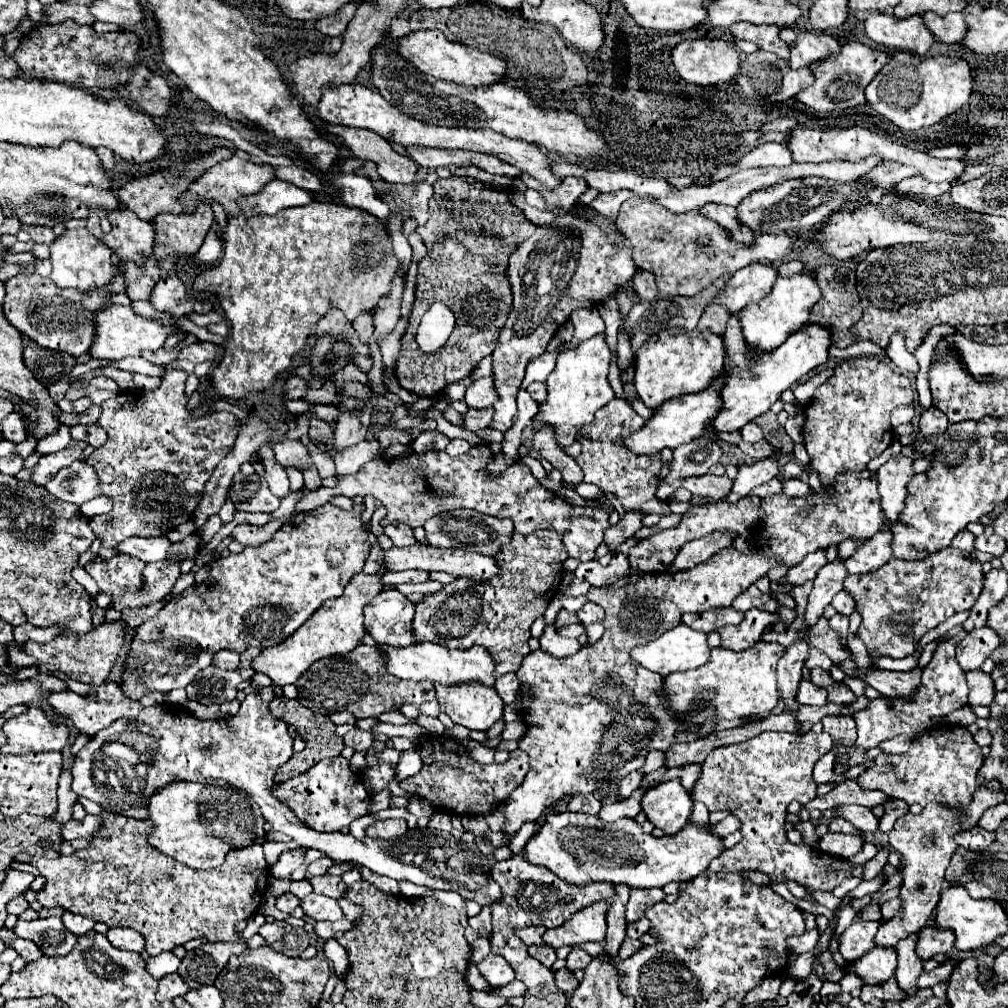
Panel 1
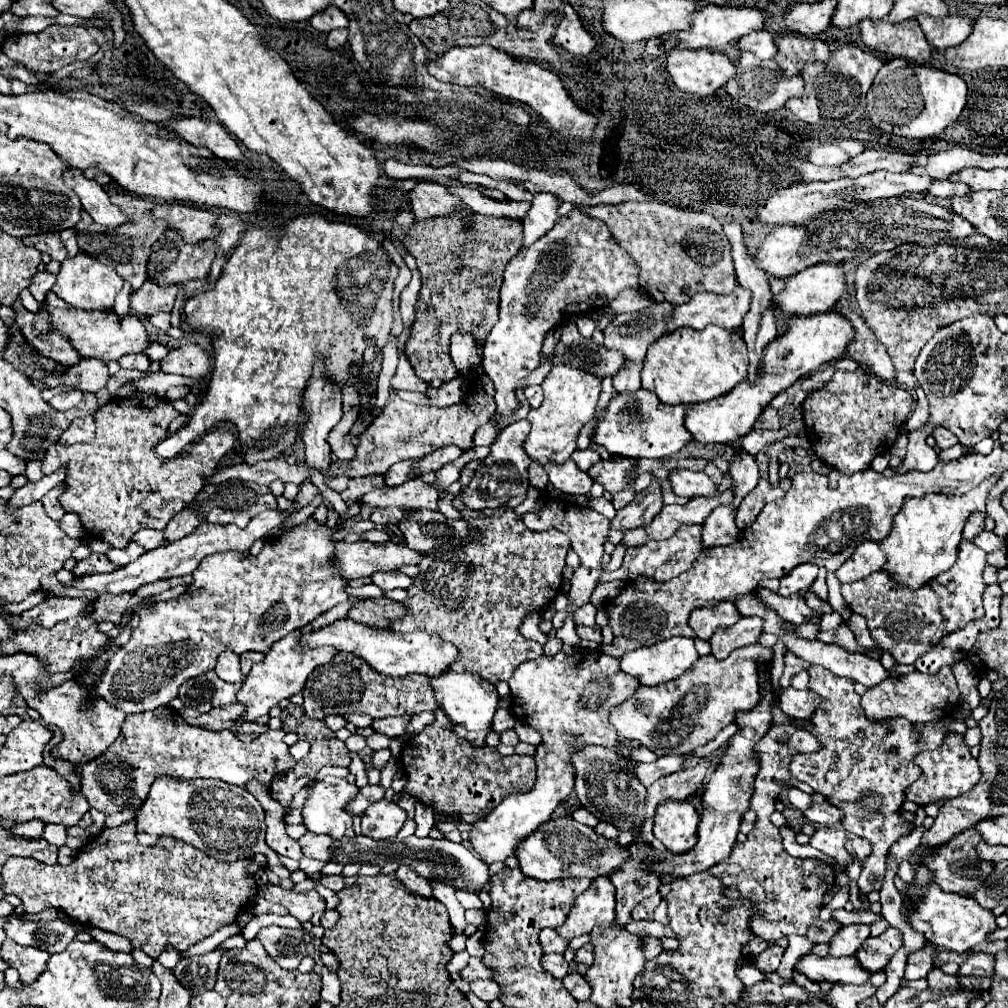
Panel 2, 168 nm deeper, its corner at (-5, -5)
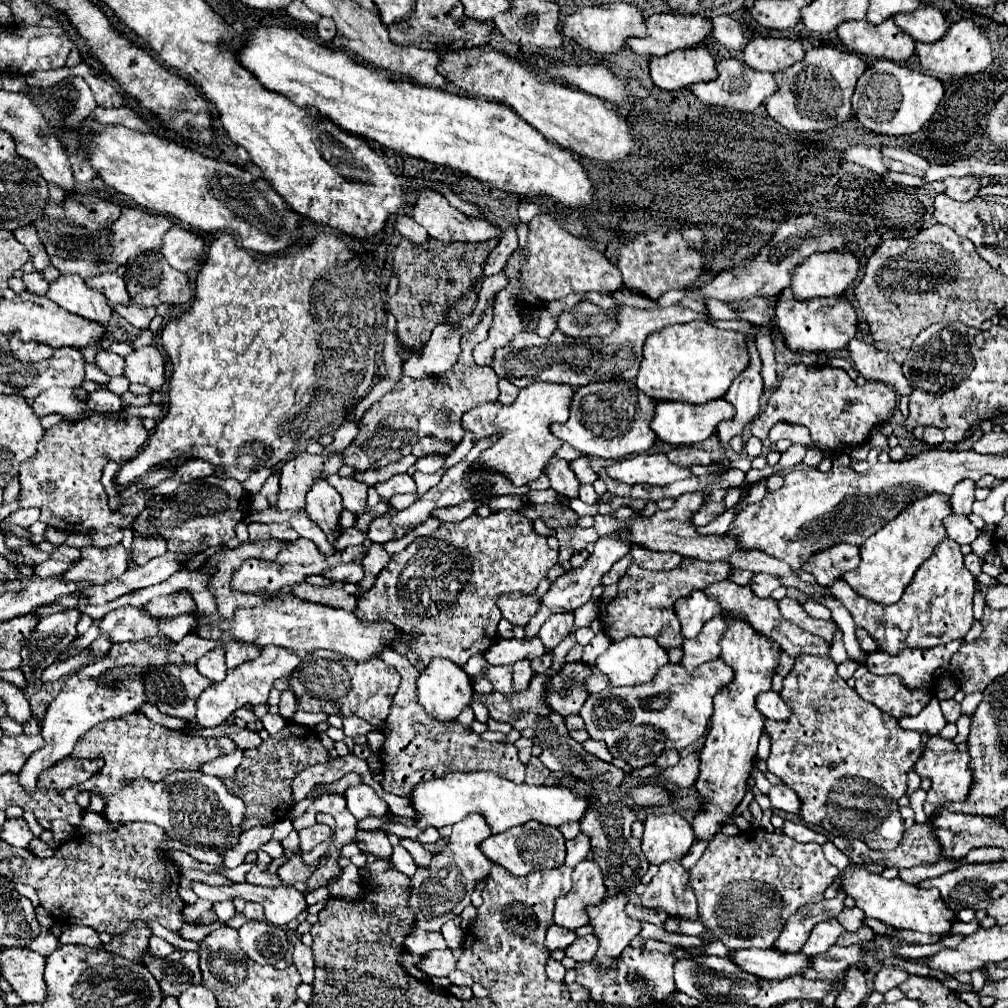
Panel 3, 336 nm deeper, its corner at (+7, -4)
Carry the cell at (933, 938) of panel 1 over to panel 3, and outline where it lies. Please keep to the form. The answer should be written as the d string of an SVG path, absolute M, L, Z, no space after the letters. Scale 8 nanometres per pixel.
M883 966L875 976L873 990L885 994L887 990L898 987L907 976L909 972L901 966Z

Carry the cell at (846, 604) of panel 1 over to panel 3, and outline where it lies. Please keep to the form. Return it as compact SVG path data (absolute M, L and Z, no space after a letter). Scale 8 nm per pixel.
M857 628L857 642L859 642L859 646L861 646L865 652L875 652L875 650L877 650L875 640L873 640L867 632L863 632L861 628Z

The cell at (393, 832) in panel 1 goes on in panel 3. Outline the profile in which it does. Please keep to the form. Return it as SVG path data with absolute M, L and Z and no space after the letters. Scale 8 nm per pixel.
M359 784L359 786L351 786L345 790L345 800L347 800L347 808L353 812L353 816L357 820L365 820L365 818L383 818L389 814L389 806L383 798L377 796L377 792L367 786L367 784Z

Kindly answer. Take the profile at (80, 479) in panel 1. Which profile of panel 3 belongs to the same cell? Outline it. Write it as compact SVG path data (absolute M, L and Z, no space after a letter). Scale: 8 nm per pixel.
M19 508L7 518L7 522L15 522L15 524L21 524L25 528L29 528L37 520L39 520L39 510L37 508Z

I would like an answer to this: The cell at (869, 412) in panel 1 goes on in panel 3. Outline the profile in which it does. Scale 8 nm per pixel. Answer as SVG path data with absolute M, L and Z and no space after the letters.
M793 364L783 372L781 384L771 394L765 412L753 420L751 432L763 440L769 434L769 428L777 422L801 424L809 428L813 444L817 444L823 452L841 454L847 448L867 442L871 430L893 416L895 406L897 394L883 382L857 386L841 368Z

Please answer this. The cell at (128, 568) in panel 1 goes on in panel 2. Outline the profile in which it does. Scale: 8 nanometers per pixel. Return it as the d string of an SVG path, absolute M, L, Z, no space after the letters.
M91 553L87 559L77 561L73 575L83 575L83 573L111 573L113 569L117 569L117 565L113 565L105 555L99 553Z

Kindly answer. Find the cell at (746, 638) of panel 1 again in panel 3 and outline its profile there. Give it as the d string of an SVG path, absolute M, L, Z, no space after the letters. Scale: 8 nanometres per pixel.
M715 616L711 622L707 622L703 626L703 630L699 632L697 638L693 640L685 640L683 642L683 660L681 664L687 670L695 670L699 664L705 664L709 660L719 658L721 648L719 648L719 640L723 638L723 634L727 632L727 620L725 616Z

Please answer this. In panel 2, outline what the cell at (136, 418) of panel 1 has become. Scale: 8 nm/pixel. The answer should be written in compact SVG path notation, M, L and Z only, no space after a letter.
M113 399L111 403L99 407L93 415L95 419L95 439L91 443L51 443L47 447L45 459L43 459L43 473L51 475L59 467L67 465L65 483L67 489L59 495L59 503L67 513L79 515L83 527L89 533L95 533L103 541L111 543L115 549L125 549L131 541L133 533L139 529L163 529L171 517L181 513L187 503L193 501L193 497L199 493L199 489L205 485L205 477L213 475L219 461L233 449L235 435L231 431L219 429L213 433L203 435L199 443L187 445L187 449L177 459L161 459L155 453L155 445L167 437L167 425L179 415L167 401L153 399L155 407L141 407L137 403L139 399Z

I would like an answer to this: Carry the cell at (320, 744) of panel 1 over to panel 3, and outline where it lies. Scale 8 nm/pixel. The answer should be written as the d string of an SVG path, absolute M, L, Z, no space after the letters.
M287 720L285 728L277 736L269 736L259 748L247 750L243 762L237 766L235 782L227 782L229 792L239 794L247 804L247 816L243 820L243 830L259 824L275 824L289 814L291 808L291 782L293 778L311 764L329 762L331 756L317 738L317 732L309 726Z

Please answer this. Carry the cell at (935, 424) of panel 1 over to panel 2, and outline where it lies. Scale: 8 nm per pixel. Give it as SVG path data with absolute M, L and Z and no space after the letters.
M945 427L933 429L933 437L935 437L935 443L937 443L939 449L947 449L947 447L957 443L957 437L949 429L945 429Z

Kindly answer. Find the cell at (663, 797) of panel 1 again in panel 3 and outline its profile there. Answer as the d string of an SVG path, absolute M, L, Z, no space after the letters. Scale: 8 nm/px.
M649 814L641 838L643 854L651 864L681 860L693 844L693 828L679 814Z

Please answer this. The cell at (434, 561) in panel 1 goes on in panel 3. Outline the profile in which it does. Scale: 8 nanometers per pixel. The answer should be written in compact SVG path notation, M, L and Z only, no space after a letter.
M299 538L299 540L291 542L291 548L283 550L281 556L279 556L279 560L275 560L275 562L253 560L253 562L243 564L243 568L239 568L239 572L235 572L235 580L231 584L235 584L235 588L243 588L243 592L257 592L259 590L259 592L269 592L271 594L271 592L277 592L281 588L301 584L309 576L323 574L325 570L331 570L331 568L335 568L339 564L355 562L355 558L359 558L363 552L365 552L365 548L359 544L359 546L347 546L345 550L339 550L339 552L327 556L311 540Z

